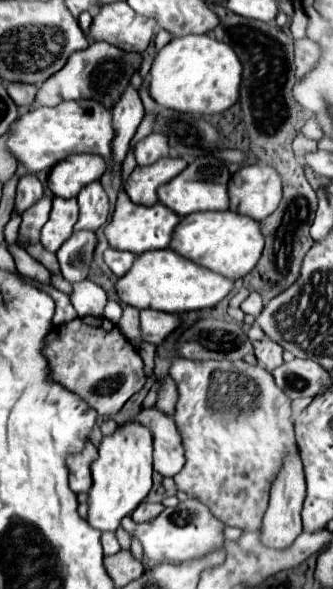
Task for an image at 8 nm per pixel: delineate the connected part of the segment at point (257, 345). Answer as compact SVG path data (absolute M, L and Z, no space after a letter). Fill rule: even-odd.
M264 337L260 341L254 341L252 345L254 345L254 355L264 369L272 371L278 365L282 365L282 347L278 343L274 343L272 339Z

